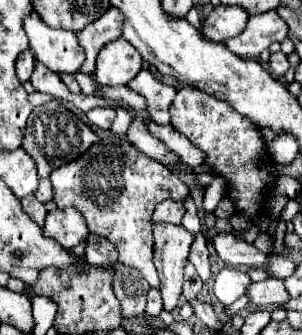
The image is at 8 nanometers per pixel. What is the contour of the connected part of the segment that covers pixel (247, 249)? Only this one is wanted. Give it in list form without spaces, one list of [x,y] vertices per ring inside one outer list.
[[[218,234],[214,240],[216,254],[228,264],[228,266],[250,266],[260,268],[266,262],[266,254],[258,250],[254,244],[248,244],[234,234]]]

